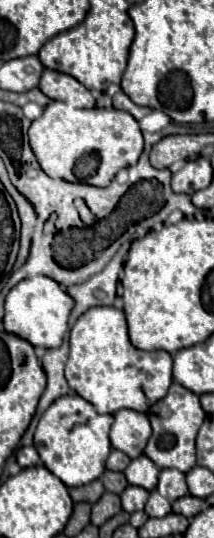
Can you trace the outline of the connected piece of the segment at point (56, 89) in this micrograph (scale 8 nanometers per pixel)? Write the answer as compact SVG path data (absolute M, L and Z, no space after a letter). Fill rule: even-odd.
M45 68L39 80L39 90L49 96L51 100L63 100L73 104L75 108L93 108L95 106L95 98L91 96L91 92L73 76L57 72L57 70L49 70Z

